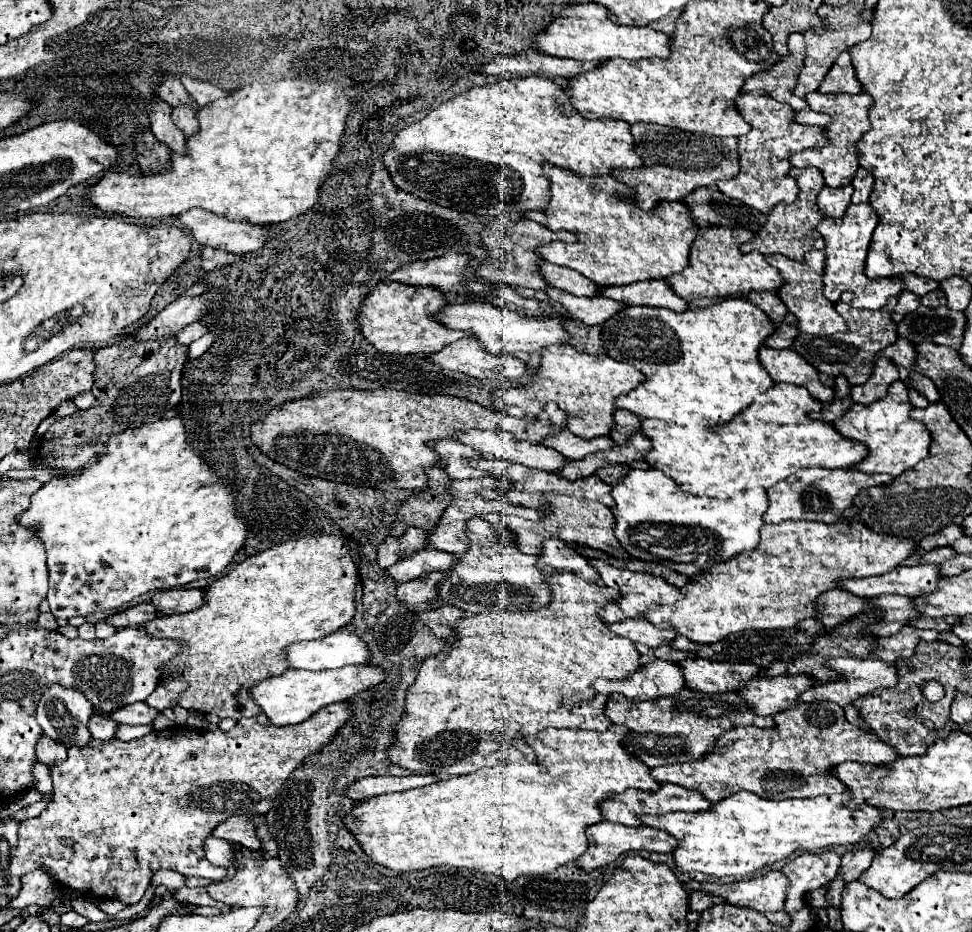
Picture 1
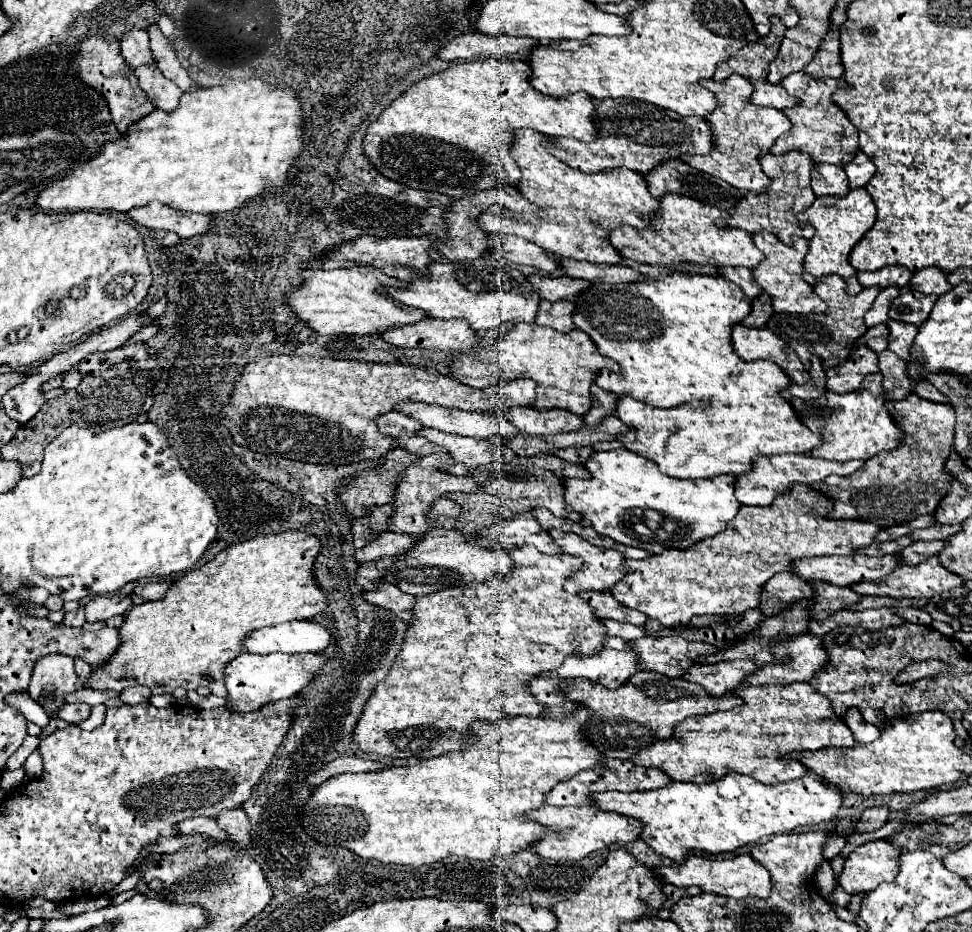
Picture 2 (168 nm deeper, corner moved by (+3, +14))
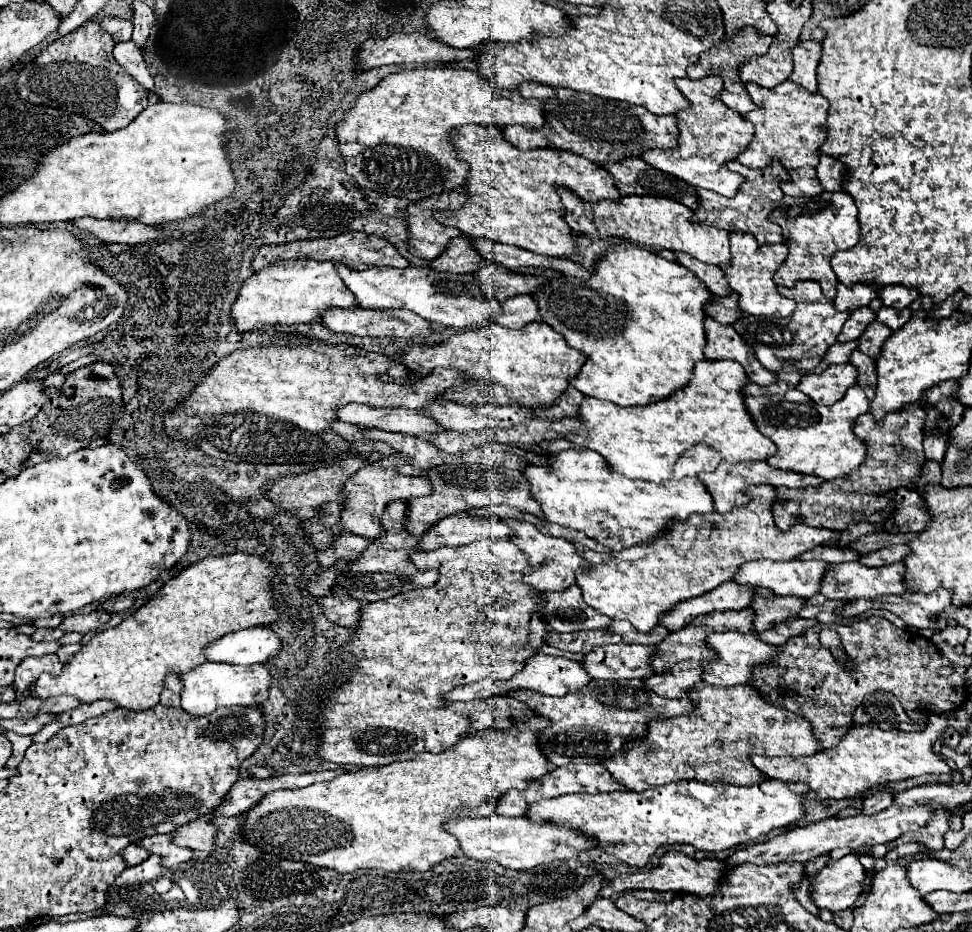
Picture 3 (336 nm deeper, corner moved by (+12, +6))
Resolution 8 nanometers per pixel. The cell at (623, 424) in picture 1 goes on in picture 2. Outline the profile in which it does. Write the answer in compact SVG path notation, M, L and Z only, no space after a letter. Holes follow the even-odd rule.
M593 385L591 387L591 409L587 415L583 415L585 425L595 425L603 417L613 415L615 413L615 401L617 401L617 395L603 391L597 385Z

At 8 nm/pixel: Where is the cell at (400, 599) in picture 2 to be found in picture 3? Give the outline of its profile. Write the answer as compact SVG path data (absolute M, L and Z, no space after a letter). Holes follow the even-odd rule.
M334 589L332 595L322 597L320 603L324 605L324 613L326 619L334 621L336 625L342 627L356 627L360 621L360 611L362 611L362 601L354 601L354 597L350 597L350 593Z

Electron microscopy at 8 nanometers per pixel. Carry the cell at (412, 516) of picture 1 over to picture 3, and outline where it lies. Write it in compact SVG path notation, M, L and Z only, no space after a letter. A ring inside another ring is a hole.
M348 457L346 461L340 461L332 467L320 467L316 471L308 471L302 475L292 475L292 477L278 477L278 481L270 487L268 497L280 505L282 509L298 515L300 519L308 521L312 517L318 515L318 509L324 503L342 503L346 501L342 497L342 483L346 483L346 477L358 473L358 469L364 469L368 465L368 461L364 457Z

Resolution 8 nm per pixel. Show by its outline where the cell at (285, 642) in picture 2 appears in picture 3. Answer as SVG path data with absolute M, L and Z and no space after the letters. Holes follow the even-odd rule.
M250 627L228 633L206 649L208 661L256 665L274 659L282 649L282 639L270 627Z

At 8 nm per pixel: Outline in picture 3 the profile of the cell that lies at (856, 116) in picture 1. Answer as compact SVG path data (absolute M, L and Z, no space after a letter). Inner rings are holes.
M784 81L774 89L766 89L754 83L746 85L748 95L760 105L758 111L750 111L744 117L754 123L756 133L750 147L738 157L742 165L762 169L772 161L780 161L788 171L810 165L816 167L820 159L820 145L826 139L826 109L828 101L818 93L806 93L806 89Z

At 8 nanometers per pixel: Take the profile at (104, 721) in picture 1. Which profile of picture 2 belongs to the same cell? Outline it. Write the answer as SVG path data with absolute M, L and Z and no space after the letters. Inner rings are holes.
M67 703L55 713L55 717L67 723L81 723L89 717L89 713L91 713L91 707L87 707L87 703L71 703L71 705Z

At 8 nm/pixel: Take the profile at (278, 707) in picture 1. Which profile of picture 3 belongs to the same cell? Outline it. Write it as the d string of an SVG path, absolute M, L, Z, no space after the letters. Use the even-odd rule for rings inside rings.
M206 663L196 667L190 673L184 673L180 677L184 691L182 691L182 709L192 713L194 717L204 717L214 713L218 707L232 707L232 705L262 705L268 699L268 689L270 689L270 669L266 665L228 665L228 663Z

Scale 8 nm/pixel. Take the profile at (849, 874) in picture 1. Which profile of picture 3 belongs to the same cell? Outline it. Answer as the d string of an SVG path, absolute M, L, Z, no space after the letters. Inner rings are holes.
M874 791L872 795L868 795L864 799L864 805L862 805L862 811L864 815L874 815L874 813L882 813L886 807L892 805L892 793L886 793L886 791Z

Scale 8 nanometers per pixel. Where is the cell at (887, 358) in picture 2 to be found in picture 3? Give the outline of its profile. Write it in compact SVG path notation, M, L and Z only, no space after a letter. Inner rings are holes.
M856 349L856 353L850 357L852 365L858 365L858 385L864 389L866 397L874 401L876 395L876 361L866 357L862 351Z

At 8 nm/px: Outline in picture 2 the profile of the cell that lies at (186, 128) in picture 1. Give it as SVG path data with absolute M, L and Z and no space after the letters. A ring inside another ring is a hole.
M157 23L149 27L149 41L151 41L151 53L153 53L153 57L155 57L155 63L157 63L157 67L163 71L163 75L165 75L167 79L171 79L175 85L179 85L181 89L185 89L185 91L195 89L197 85L189 79L187 71L185 71L185 69L181 67L181 63L177 61L169 39L161 33L161 29L159 29Z

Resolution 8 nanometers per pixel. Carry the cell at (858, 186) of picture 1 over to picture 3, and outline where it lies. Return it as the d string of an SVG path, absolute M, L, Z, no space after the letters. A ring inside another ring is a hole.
M822 155L816 171L824 191L836 192L842 190L844 177L848 173L848 169L846 169L846 165L842 165L842 161L828 157L828 155Z

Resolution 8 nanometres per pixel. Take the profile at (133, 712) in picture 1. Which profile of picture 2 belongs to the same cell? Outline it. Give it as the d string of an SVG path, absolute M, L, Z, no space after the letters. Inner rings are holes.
M79 687L77 691L73 693L65 693L63 701L65 703L87 703L87 705L99 705L99 703L105 703L109 697L117 697L117 693L111 693L111 691L93 691L93 689L85 689L85 687Z

